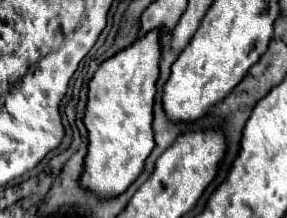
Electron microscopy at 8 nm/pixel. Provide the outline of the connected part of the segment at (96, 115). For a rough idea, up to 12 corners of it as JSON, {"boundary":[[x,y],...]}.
{"boundary":[[159,33],[101,63],[79,187],[125,193],[155,147]]}

